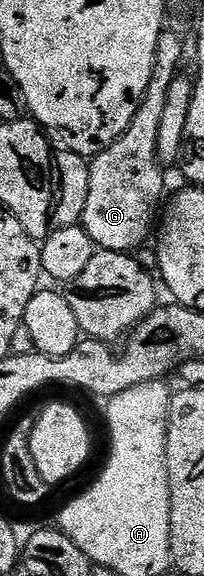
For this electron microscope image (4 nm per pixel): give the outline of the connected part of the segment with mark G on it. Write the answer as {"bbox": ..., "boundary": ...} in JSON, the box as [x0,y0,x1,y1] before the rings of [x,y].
{"bbox":[80,31,185,253],"boundary":[[[163,31],[156,46],[152,82],[148,82],[148,90],[136,110],[136,118],[132,118],[132,126],[128,126],[125,134],[111,148],[99,152],[89,161],[90,185],[80,226],[103,252],[133,253],[133,248],[140,247],[149,238],[150,231],[155,231],[164,204],[162,191],[166,188],[166,180],[162,177],[164,168],[158,160],[157,139],[168,101],[168,88],[179,75],[178,67],[182,64],[185,50],[176,33]]]}

